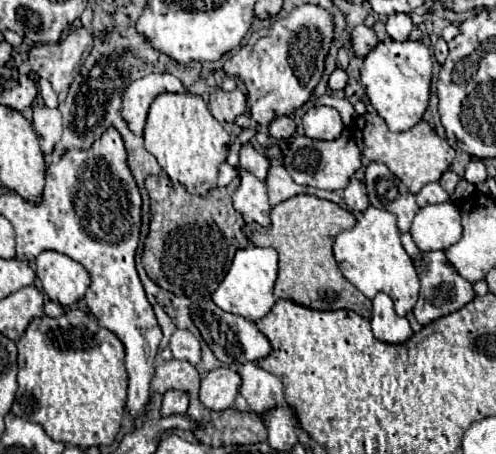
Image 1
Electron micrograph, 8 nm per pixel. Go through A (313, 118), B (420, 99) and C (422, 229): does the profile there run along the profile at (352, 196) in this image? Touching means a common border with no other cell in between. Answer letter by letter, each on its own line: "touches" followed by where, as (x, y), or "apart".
A: apart
B: apart
C: apart

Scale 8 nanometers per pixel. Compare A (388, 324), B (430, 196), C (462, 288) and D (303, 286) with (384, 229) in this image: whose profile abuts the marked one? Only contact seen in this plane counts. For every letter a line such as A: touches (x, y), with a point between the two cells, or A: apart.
A: touches (392, 302)
B: apart
C: touches (419, 284)
D: touches (338, 265)

